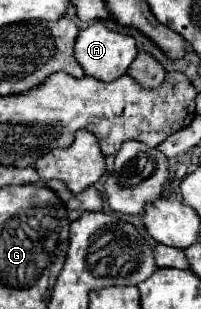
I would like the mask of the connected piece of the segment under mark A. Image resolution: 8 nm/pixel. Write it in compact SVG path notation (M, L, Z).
M96 21L90 27L86 27L84 31L80 31L72 53L74 53L76 63L84 69L84 73L88 77L94 77L94 79L104 81L104 83L110 83L114 79L126 75L130 63L136 57L136 41L130 35L122 35L122 33L110 31L102 21Z

